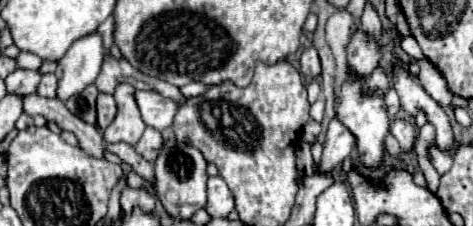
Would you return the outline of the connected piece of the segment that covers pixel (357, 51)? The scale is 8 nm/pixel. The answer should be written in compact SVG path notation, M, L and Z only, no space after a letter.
M360 28L348 44L348 68L360 76L372 74L378 68L378 62L382 58L380 46L382 44L378 40L372 40Z

